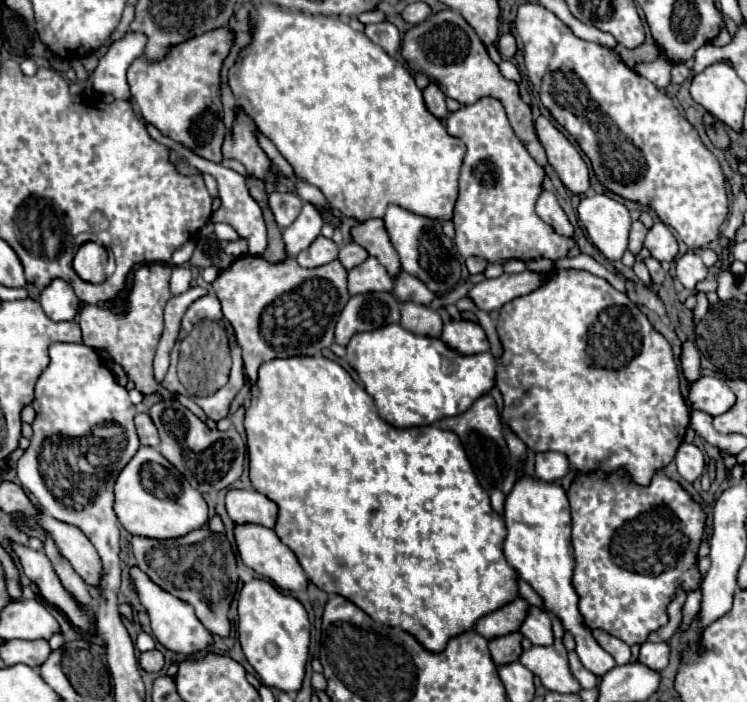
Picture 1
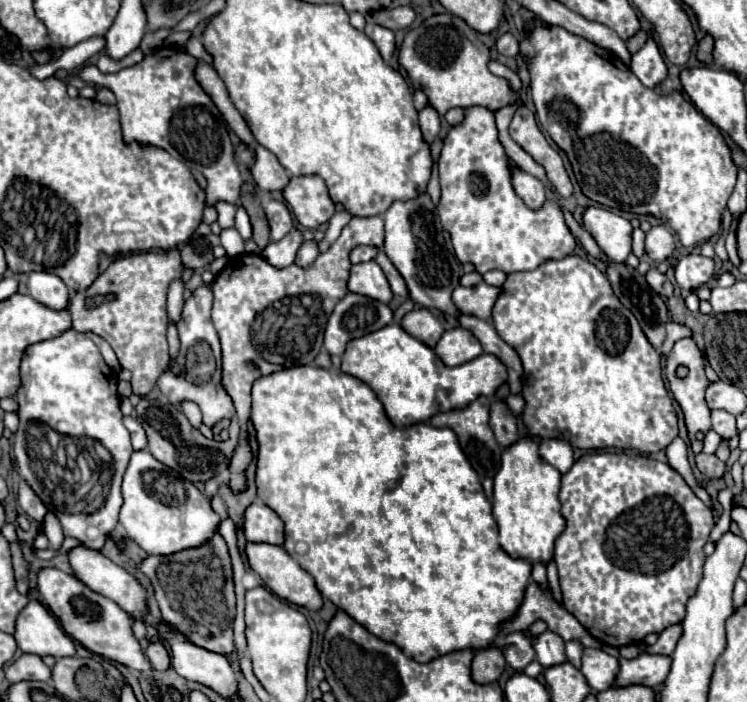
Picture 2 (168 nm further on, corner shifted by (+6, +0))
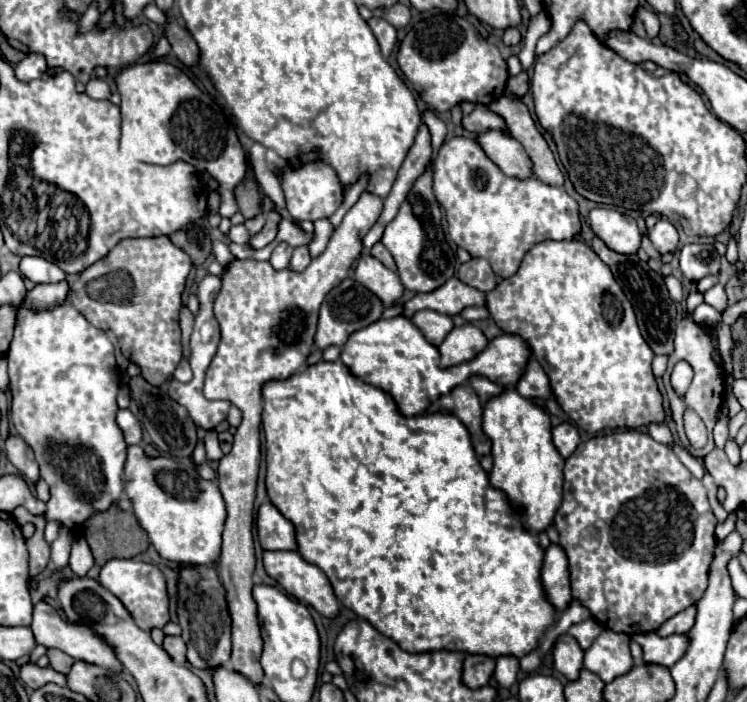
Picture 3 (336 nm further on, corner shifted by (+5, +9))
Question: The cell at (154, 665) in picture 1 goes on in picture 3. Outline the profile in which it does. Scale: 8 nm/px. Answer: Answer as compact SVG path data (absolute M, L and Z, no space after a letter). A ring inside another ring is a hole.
M166 636L162 648L172 656L174 662L178 664L186 664L186 644L180 636Z

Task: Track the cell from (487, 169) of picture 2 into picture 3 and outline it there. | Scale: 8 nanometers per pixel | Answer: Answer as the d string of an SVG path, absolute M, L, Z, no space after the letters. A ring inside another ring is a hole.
M444 144L438 150L434 166L434 194L444 210L448 222L447 233L458 246L466 248L470 256L484 258L500 278L510 278L518 272L524 254L544 240L572 240L580 234L578 204L560 186L548 186L534 178L510 178L506 176L476 144Z

